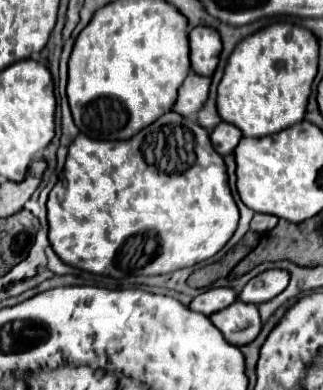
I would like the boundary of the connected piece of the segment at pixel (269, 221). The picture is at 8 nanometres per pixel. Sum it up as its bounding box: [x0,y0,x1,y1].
[250,213,278,235]

